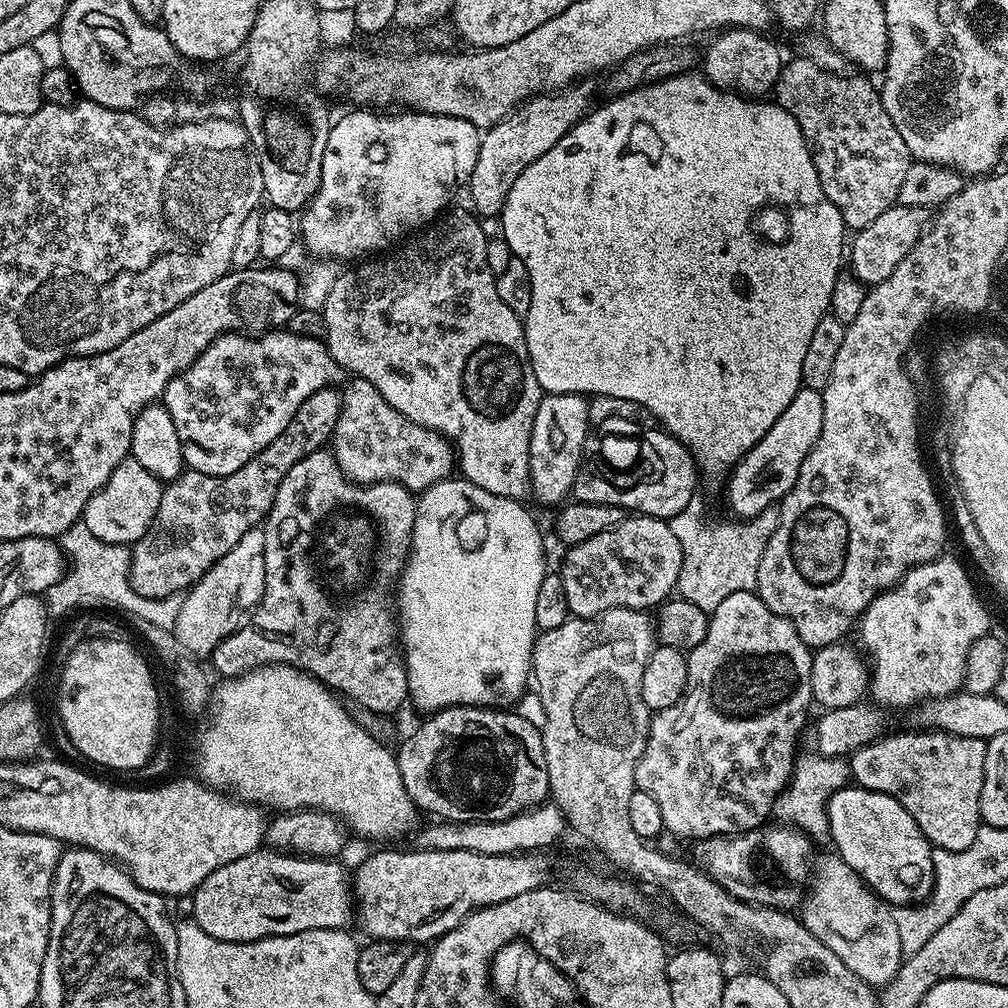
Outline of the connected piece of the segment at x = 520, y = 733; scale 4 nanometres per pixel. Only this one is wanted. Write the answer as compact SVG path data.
M457 706L455 708L442 708L439 712L433 712L427 717L428 720L421 728L416 728L408 737L401 739L398 744L398 751L395 753L396 765L402 774L402 786L406 786L406 794L410 794L413 804L421 813L429 812L429 817L439 818L444 822L455 822L465 824L471 820L487 820L488 822L498 822L511 816L516 816L520 812L527 812L528 809L536 807L549 799L548 790L548 767L546 766L546 754L544 753L544 743L540 737L541 729L532 725L524 718L520 717L515 710L501 710L495 708L477 708L475 706Z

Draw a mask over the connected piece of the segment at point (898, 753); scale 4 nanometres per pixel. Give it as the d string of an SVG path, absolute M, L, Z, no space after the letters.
M919 730L920 732L896 732L893 736L881 735L871 744L863 744L850 757L850 776L859 787L871 792L881 792L894 798L918 822L922 834L933 848L942 850L966 850L982 826L980 819L980 795L984 777L986 743L978 738L952 736L949 732Z

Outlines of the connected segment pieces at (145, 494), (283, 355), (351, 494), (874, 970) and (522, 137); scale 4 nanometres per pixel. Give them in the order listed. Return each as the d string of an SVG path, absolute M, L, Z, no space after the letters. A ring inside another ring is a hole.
M129 458L118 465L104 487L99 488L86 502L82 523L85 530L94 534L102 543L131 546L152 525L163 493L161 481L137 460Z
M273 330L259 336L227 332L212 340L185 372L179 372L168 383L162 403L174 422L174 430L178 430L185 465L193 472L225 476L242 470L250 458L266 450L266 446L286 430L298 406L302 406L310 394L329 387L336 375L336 363L323 339L306 338L287 330Z
M328 450L312 452L306 458L302 458L302 462L290 466L286 478L282 478L282 482L278 486L278 494L274 494L272 509L269 510L262 525L264 537L266 538L266 550L264 551L266 582L264 583L264 593L259 604L252 609L247 623L230 633L222 645L224 660L232 667L232 670L241 673L249 672L251 668L258 668L262 664L289 664L299 668L302 672L309 672L321 684L327 684L333 693L339 694L341 697L349 696L353 705L360 705L366 710L376 713L396 714L392 712L398 711L403 706L404 700L406 704L409 699L408 670L404 667L404 658L401 649L398 647L398 616L394 611L394 600L390 593L393 591L394 581L397 579L402 566L408 563L408 549L412 547L412 531L414 530L414 518L416 517L416 501L417 497L408 489L389 480L383 480L377 484L357 484L355 480L346 475L344 469L337 464L335 456ZM319 536L328 536L324 540L324 556L328 559L328 572L334 579L344 580L349 576L350 579L356 580L361 576L362 579L368 580L368 584L358 585L345 600L332 600L331 586L324 584L323 578L316 573L316 556L312 551L316 548L316 539Z
M831 855L821 860L819 857L815 865L810 887L802 901L804 925L814 938L818 938L818 942L834 950L834 954L838 954L838 958L858 974L858 978L879 990L898 974L906 959L906 945L898 942L898 925L894 923L892 908L840 855Z
M577 82L563 90L525 100L481 135L478 162L474 162L470 181L471 207L477 217L499 217L506 206L510 186L514 186L518 174L522 174L522 170L526 170L530 162L547 156L550 146L557 144L577 122L585 118L590 108L588 99L592 96L592 88L584 83L588 82Z

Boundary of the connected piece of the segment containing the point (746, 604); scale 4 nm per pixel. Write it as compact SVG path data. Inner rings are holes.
M739 592L730 594L730 598L722 598L716 609L708 617L706 638L698 642L692 651L687 653L688 681L684 697L674 706L666 706L666 710L655 713L648 722L648 741L644 747L642 758L636 764L636 786L639 791L653 796L662 810L662 822L665 829L687 842L711 840L718 836L730 836L759 828L773 815L776 798L788 787L792 779L792 769L798 759L796 739L804 728L804 719L808 716L808 707L813 707L811 690L811 662L813 649L809 648L802 638L798 638L798 630L786 618L774 614L766 602L762 602L755 592Z

